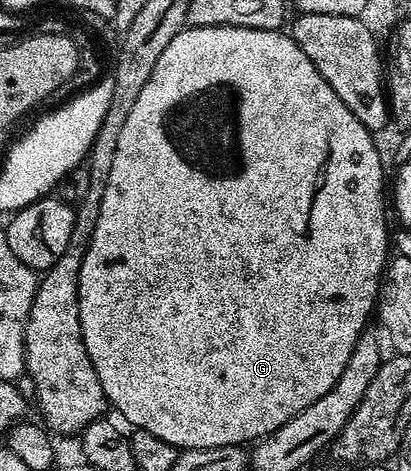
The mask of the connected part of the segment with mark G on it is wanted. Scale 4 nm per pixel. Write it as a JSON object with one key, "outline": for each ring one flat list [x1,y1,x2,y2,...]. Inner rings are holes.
{"outline":[[204,26,203,28,183,28,172,42,168,42,164,54,156,61,156,70,152,70,152,78,144,82,144,90,140,90,140,98,136,98,136,106,128,114,128,122,124,122,124,131,120,133,120,143,116,145,116,159,112,161,112,170,108,170,108,186,104,190,104,198,100,202,100,218,96,218,96,230,92,230,90,244,82,259,80,278,78,279,78,305,80,306,80,326,82,327,82,341,88,350,88,358,92,358,92,366,96,370,96,378,100,378,100,386,104,386,109,407,114,408,131,424,131,429,147,431,164,442,171,443,179,450,187,448,215,448,216,446,228,446,229,444,249,445,267,436,271,436,284,422,296,418,300,410,312,406,316,398,324,398,332,386,344,374,344,366,348,366,348,358,352,354,352,346,367,331,366,319,372,316,379,302,379,291,383,285,384,273,388,267,388,261,392,256,392,232,386,229,386,212,388,216,388,184,382,181,382,156,374,145,375,137,344,106,328,86,328,82,320,74,320,70,300,50,300,46,294,40,293,35,279,30,252,30,240,26]]}

